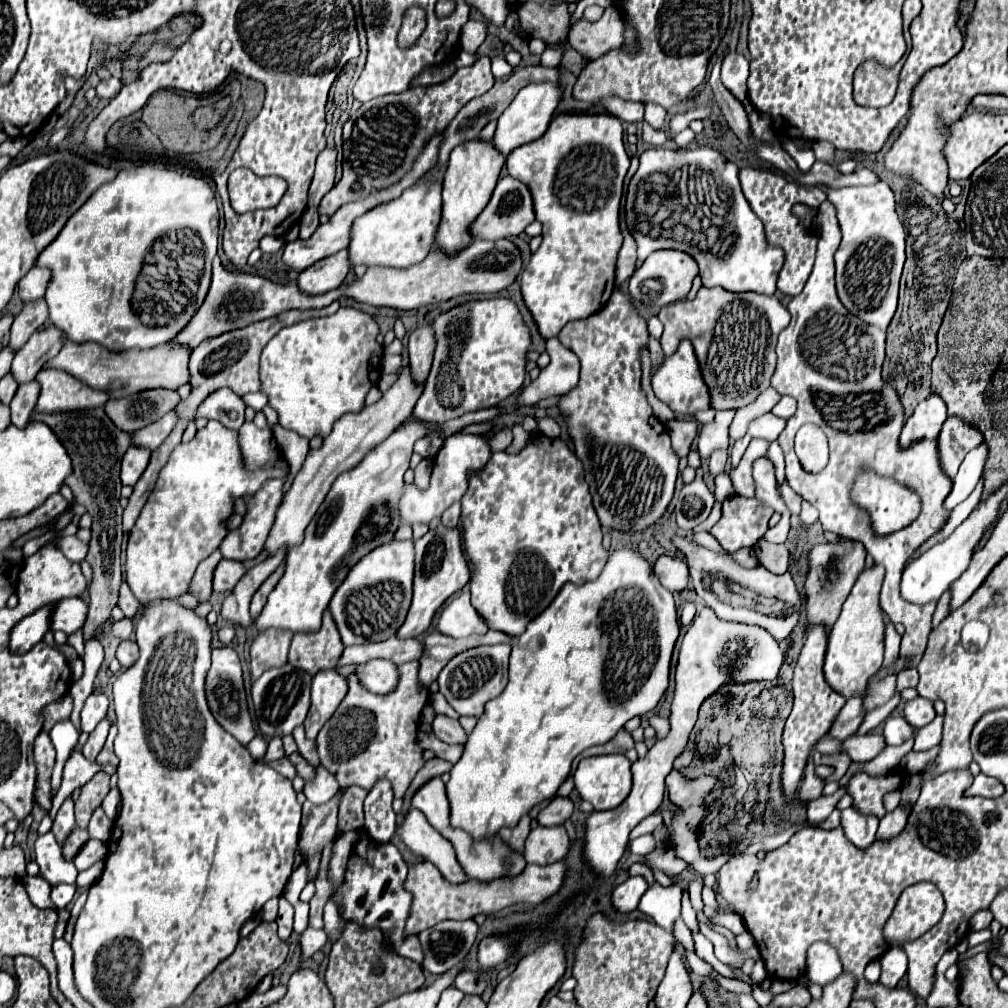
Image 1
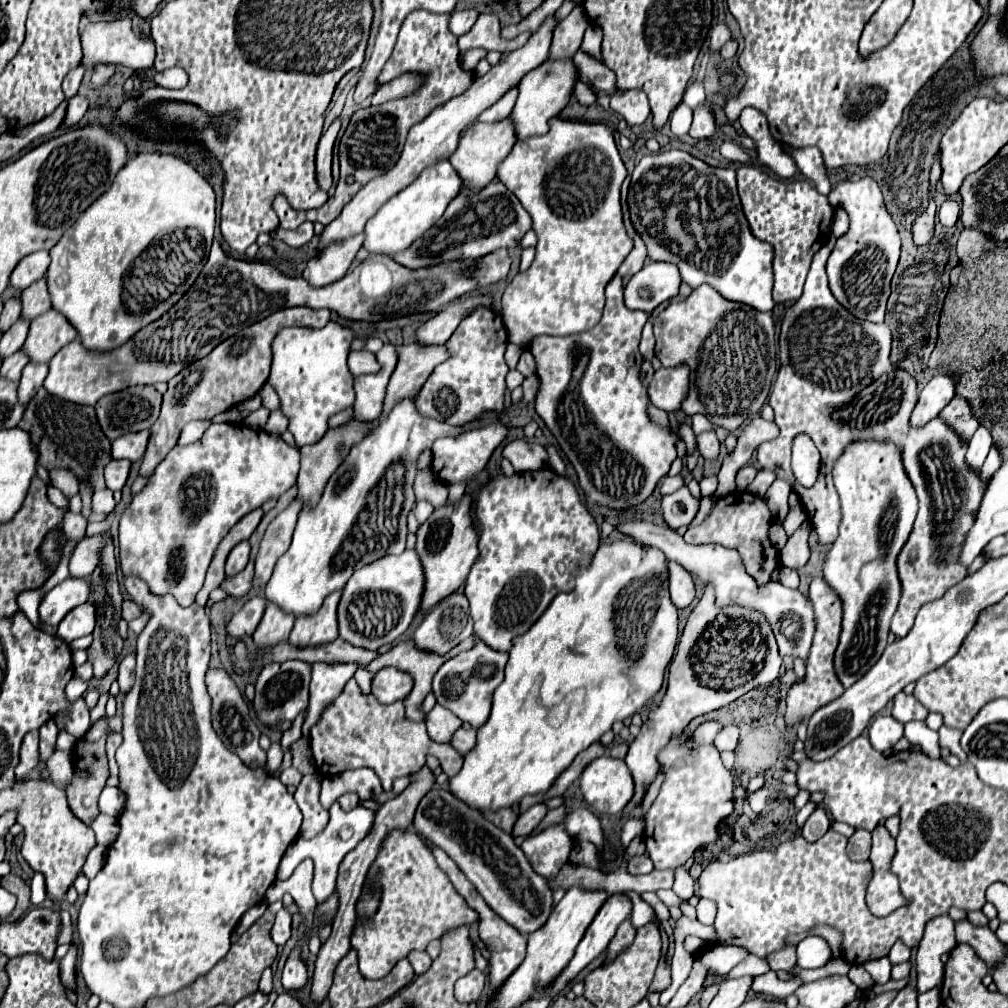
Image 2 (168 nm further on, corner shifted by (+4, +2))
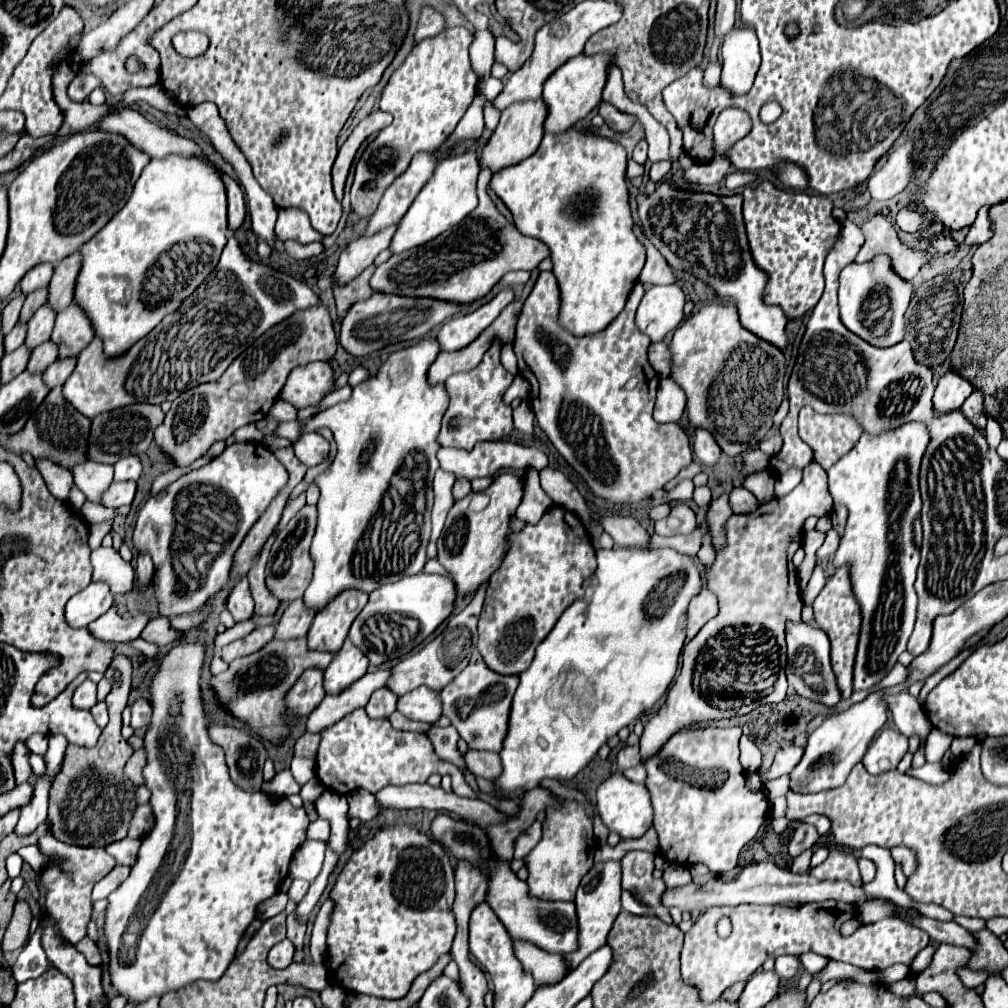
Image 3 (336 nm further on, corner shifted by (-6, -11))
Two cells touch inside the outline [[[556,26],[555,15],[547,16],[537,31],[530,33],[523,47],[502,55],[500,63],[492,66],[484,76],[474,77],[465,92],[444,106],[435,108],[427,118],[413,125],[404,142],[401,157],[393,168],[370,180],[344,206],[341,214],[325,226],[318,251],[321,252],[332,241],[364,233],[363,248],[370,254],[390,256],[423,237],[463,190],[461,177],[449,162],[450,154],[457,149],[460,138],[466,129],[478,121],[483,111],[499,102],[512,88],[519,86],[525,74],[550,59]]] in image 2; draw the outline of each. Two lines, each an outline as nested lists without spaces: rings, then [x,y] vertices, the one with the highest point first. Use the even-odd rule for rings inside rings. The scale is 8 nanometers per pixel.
[[[555,15],[547,16],[545,20],[542,20],[541,26],[537,31],[530,33],[530,37],[528,37],[523,47],[513,50],[509,54],[502,55],[500,63],[492,66],[484,76],[474,77],[465,92],[458,94],[458,96],[449,100],[449,103],[446,103],[444,106],[435,108],[427,118],[413,125],[409,129],[406,142],[404,142],[401,157],[399,157],[393,168],[385,172],[385,174],[370,180],[344,206],[341,214],[331,221],[329,225],[325,226],[322,231],[320,244],[318,245],[318,251],[321,252],[322,248],[325,248],[332,241],[345,240],[348,237],[364,233],[368,220],[376,214],[383,204],[389,202],[403,188],[417,180],[425,168],[428,168],[442,157],[450,157],[450,154],[457,149],[459,140],[466,129],[469,129],[475,121],[478,121],[483,111],[499,102],[512,88],[519,86],[525,74],[550,59],[550,47],[556,26],[558,26],[558,23]]]
[[[442,157],[425,168],[417,180],[403,188],[389,202],[383,204],[376,214],[368,220],[364,228],[365,241],[363,248],[370,254],[385,256],[401,252],[413,244],[414,240],[423,237],[425,232],[437,223],[439,217],[445,213],[449,203],[462,191],[462,180],[449,162],[449,157]]]

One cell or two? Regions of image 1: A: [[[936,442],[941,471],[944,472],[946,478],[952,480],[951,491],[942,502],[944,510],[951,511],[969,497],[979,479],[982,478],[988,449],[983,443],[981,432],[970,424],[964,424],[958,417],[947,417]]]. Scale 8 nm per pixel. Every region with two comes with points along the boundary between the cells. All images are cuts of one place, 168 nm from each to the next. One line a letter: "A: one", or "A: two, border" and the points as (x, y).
A: two, border (982, 443), (973, 447), (964, 456), (952, 481)

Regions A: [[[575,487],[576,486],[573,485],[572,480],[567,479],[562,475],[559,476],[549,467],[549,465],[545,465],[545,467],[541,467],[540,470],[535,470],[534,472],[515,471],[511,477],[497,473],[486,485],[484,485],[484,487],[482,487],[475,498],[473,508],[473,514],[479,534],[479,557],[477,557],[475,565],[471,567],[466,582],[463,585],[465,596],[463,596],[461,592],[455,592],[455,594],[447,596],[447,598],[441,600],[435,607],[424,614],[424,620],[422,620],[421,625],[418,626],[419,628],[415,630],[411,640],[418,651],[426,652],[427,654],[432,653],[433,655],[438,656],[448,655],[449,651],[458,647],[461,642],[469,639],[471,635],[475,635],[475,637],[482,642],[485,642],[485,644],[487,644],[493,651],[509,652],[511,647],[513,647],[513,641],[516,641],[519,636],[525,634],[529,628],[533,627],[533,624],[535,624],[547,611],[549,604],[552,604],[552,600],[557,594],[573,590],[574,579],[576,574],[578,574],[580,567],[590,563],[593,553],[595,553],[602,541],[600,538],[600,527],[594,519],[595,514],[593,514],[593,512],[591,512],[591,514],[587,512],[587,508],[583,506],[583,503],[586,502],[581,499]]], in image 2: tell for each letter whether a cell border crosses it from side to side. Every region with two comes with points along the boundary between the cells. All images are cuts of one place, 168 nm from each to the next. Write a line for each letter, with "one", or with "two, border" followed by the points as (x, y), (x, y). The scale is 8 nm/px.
A: two, border (465, 595), (469, 605), (469, 616), (474, 634)

